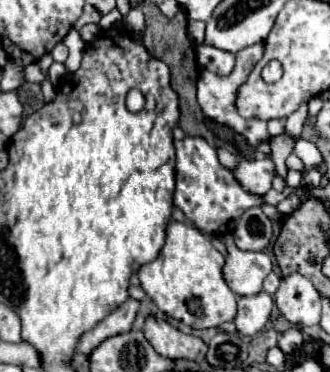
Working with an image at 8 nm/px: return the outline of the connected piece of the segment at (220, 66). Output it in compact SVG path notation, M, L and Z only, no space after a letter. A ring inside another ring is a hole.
M197 45L197 59L205 69L209 69L217 75L227 75L235 67L233 53L227 53L227 51L209 47L209 45Z

